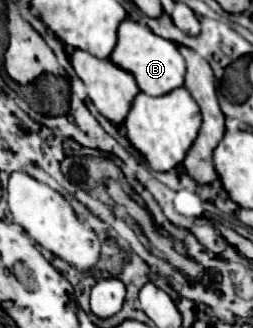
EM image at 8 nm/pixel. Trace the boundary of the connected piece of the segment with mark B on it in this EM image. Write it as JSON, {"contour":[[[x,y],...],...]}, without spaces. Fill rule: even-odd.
{"contour":[[[125,18],[119,24],[117,46],[113,48],[109,60],[113,64],[117,64],[119,68],[127,70],[129,74],[133,74],[139,90],[149,94],[149,96],[163,96],[163,94],[183,86],[185,60],[181,58],[181,54],[177,50],[177,44],[153,34],[147,26],[141,26],[137,22],[129,20],[129,18]]]}

